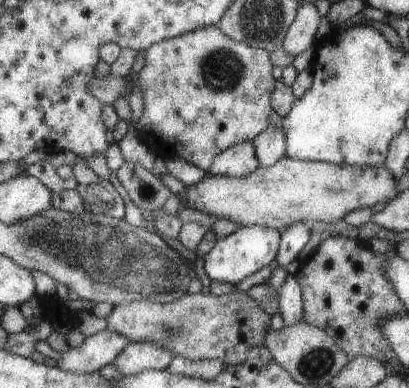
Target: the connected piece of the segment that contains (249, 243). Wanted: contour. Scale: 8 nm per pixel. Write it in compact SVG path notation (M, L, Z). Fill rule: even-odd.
M246 225L238 227L228 236L219 238L214 248L204 256L204 270L210 280L238 284L244 278L254 274L263 266L267 266L276 258L280 244L280 232L260 225Z

